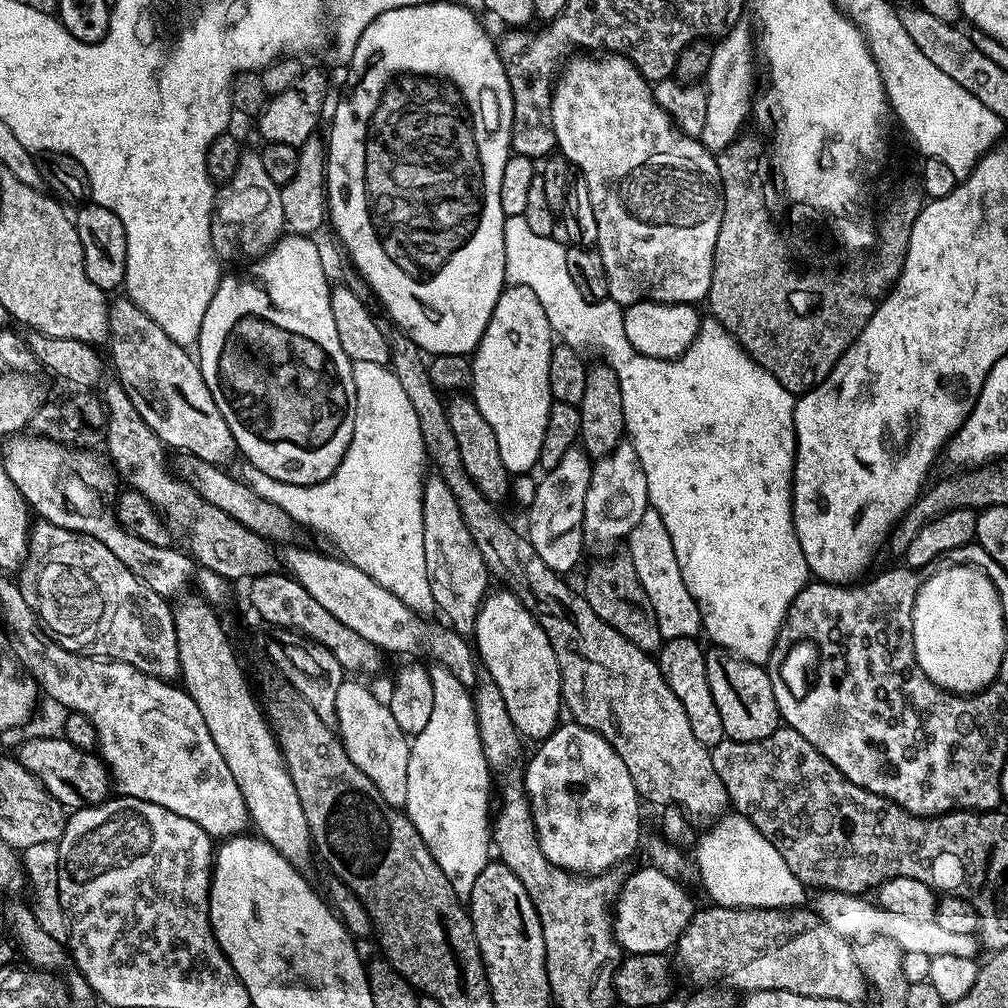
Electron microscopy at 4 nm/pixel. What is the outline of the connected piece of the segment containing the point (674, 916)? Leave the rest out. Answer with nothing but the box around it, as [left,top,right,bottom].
[614,866,694,956]

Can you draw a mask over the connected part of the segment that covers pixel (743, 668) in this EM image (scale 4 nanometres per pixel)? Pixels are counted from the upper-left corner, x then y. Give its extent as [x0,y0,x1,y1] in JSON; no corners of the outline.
[706,646,781,742]

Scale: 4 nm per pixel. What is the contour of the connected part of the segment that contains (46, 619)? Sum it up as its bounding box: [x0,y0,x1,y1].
[18,518,180,681]

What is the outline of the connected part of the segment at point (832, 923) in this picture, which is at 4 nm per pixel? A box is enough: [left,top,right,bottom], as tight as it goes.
[814,890,982,960]

